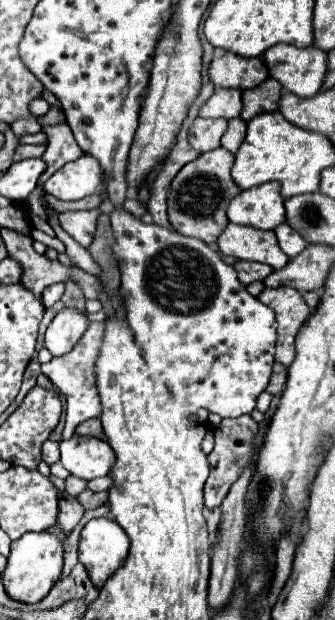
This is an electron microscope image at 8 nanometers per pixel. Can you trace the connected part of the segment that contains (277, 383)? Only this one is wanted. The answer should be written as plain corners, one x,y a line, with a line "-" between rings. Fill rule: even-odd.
273,364
273,374
271,374
271,380
269,380
269,386
267,386
267,392
269,394
279,394
283,388
285,388
285,382
287,382
287,368
283,364

